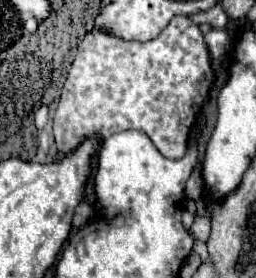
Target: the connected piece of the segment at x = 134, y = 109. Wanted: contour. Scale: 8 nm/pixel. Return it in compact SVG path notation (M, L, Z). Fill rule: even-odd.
M175 16L167 28L149 42L125 42L103 32L87 32L79 44L77 58L71 64L67 82L61 92L59 106L53 118L53 134L61 154L73 152L83 138L109 138L123 130L145 132L165 158L181 158L187 150L187 136L201 110L209 88L213 84L213 70L203 34L189 16Z

